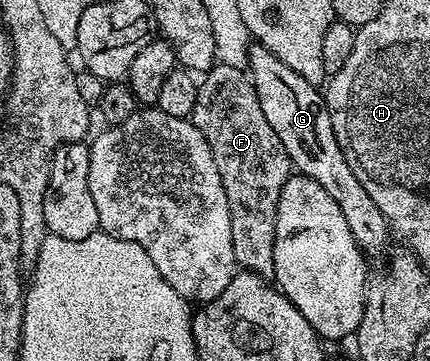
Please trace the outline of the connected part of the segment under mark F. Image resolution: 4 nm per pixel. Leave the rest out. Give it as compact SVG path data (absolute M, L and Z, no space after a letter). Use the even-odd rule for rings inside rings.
M220 61L214 63L200 76L191 122L199 129L199 133L203 133L215 157L215 169L219 169L223 189L227 193L227 209L231 213L231 241L238 268L254 271L262 277L272 276L275 265L277 206L283 185L290 177L291 164L287 149L283 149L283 141L279 141L275 129L271 129L267 122L267 117L263 117L263 105L259 105L253 80L245 71Z

